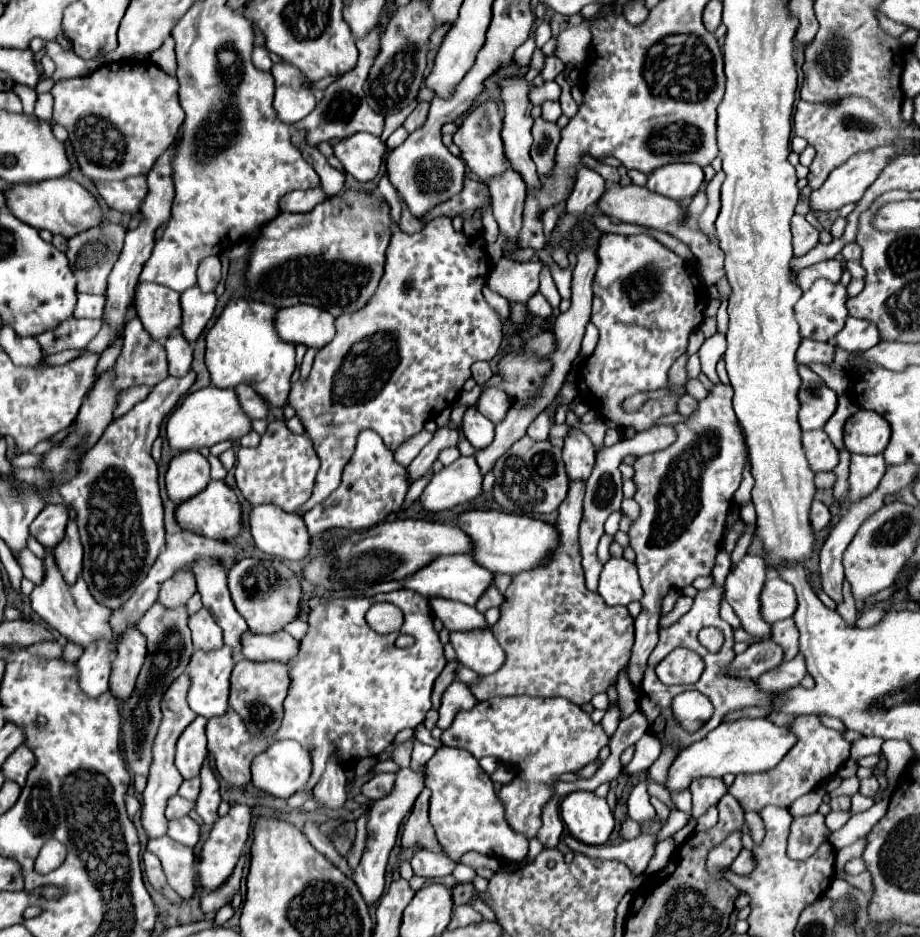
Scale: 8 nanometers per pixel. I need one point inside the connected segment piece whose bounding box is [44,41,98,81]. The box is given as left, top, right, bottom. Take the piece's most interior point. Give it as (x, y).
(67, 64)

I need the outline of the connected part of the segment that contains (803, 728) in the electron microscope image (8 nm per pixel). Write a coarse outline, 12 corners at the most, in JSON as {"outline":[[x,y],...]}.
{"outline":[[818,715],[770,771],[728,789],[744,811],[790,807],[848,761],[850,743]]}

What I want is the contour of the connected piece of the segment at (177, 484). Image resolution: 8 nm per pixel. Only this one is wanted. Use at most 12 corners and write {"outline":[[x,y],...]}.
{"outline":[[196,451],[170,459],[166,491],[174,505],[210,483],[210,465]]}

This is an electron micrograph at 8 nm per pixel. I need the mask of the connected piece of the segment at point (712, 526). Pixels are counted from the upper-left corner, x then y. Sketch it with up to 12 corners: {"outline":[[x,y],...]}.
{"outline":[[716,383],[634,463],[640,687],[672,587],[710,575],[748,449]]}

